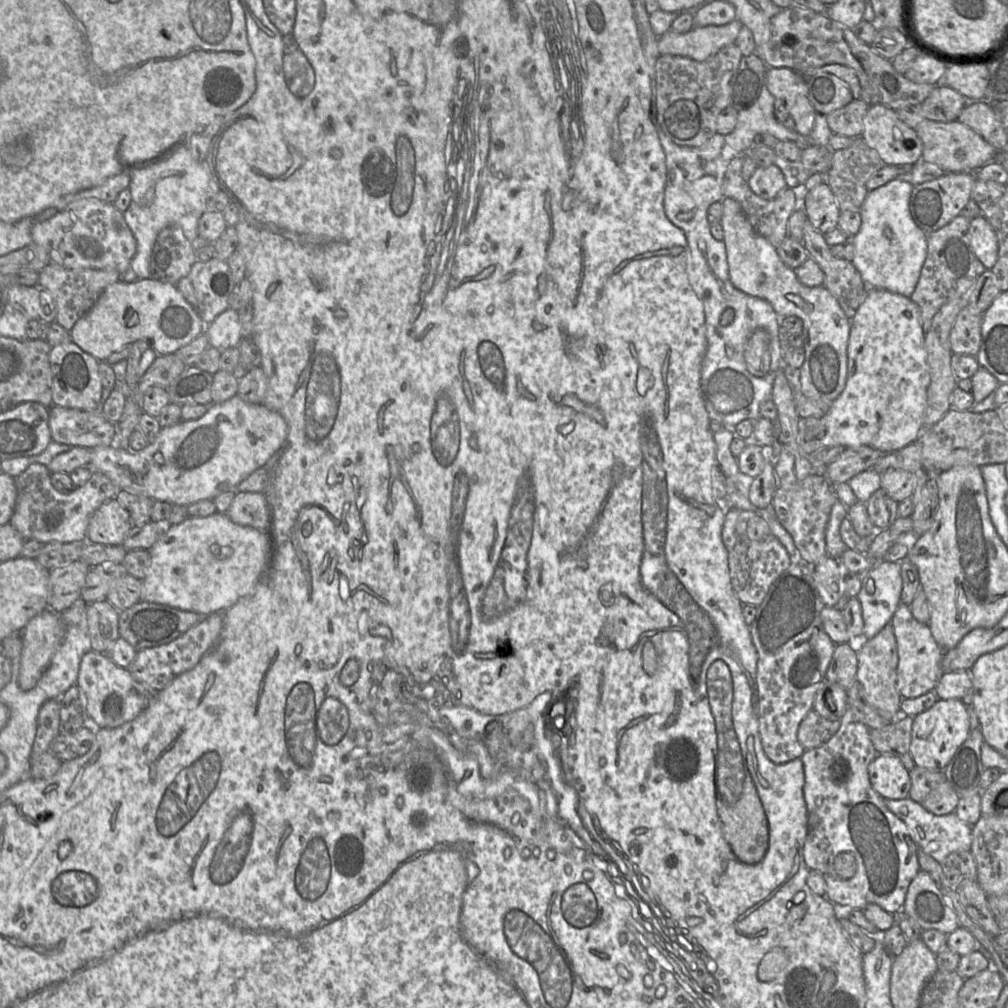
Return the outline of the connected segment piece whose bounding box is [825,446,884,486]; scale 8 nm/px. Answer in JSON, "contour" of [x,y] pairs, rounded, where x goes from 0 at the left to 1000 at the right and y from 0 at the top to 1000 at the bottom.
{"contour":[[[861,442],[839,444],[818,463],[818,472],[827,482],[840,479],[850,470],[865,465],[876,451],[874,447]]]}

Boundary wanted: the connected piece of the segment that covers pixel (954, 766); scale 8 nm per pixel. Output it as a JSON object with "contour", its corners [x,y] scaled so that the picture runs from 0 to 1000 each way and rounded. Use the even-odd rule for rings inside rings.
{"contour":[[[973,722],[962,723],[959,733],[936,764],[938,773],[952,792],[973,786],[971,776],[977,764],[973,754],[975,736]]]}

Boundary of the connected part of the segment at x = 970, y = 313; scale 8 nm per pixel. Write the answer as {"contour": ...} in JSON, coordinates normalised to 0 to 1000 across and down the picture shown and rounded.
{"contour":[[[956,303],[942,328],[941,341],[945,351],[968,354],[973,342],[975,313]]]}

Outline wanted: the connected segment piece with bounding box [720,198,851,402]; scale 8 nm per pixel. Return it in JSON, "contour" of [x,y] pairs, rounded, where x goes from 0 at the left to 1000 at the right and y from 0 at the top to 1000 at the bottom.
{"contour":[[[717,196],[715,200],[717,211],[714,221],[718,230],[717,240],[720,245],[725,281],[730,287],[744,294],[762,299],[773,315],[790,313],[796,317],[799,356],[793,366],[794,387],[801,394],[826,399],[837,387],[840,377],[840,343],[844,317],[840,315],[829,296],[817,284],[802,285],[792,278],[789,268],[775,259],[770,246],[748,228],[730,198]]]}

